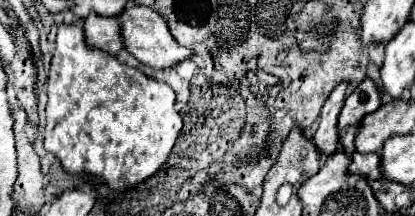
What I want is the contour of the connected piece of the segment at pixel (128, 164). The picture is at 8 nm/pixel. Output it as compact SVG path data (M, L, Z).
M74 22L58 26L56 50L54 50L52 64L50 64L50 74L48 74L48 106L46 106L46 140L44 140L44 148L62 160L62 166L66 168L66 172L88 172L88 174L94 174L94 176L102 176L102 178L106 178L106 182L108 182L108 186L112 190L122 190L124 184L134 186L138 182L144 182L152 174L156 174L158 168L168 160L168 154L170 154L172 146L176 144L180 128L182 128L182 116L174 108L174 90L166 82L152 80L142 70L122 64L116 56L112 56L108 52L102 52L102 50L90 48L86 44L86 40L84 40L84 28L82 26L78 26Z

